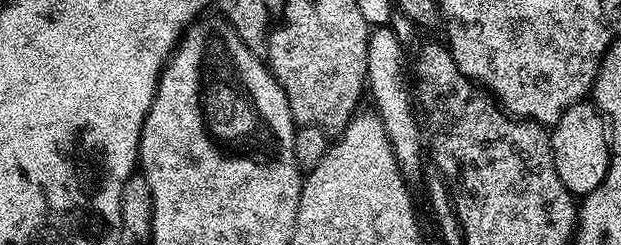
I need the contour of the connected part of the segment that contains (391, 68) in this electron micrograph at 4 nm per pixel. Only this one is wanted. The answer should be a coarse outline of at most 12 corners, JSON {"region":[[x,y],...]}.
{"region":[[388,27],[367,38],[366,88],[405,178],[424,168],[425,133]]}

